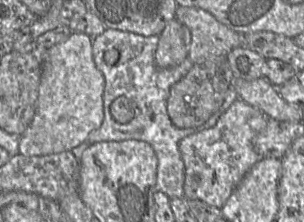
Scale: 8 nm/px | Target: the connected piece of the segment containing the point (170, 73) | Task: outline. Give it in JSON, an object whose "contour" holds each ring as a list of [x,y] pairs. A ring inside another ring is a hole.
{"contour":[[[106,29],[92,39],[93,59],[105,79],[104,117],[100,127],[91,131],[86,141],[93,144],[101,141],[135,139],[149,143],[158,160],[156,190],[169,197],[184,198],[185,167],[179,143],[184,137],[201,131],[201,127],[176,127],[167,113],[167,98],[171,86],[187,74],[193,63],[186,57],[182,63],[174,67],[157,67],[154,56],[158,41],[159,35],[142,36],[116,29]],[[110,49],[119,52],[116,64],[109,64],[105,60],[106,52]]]}

